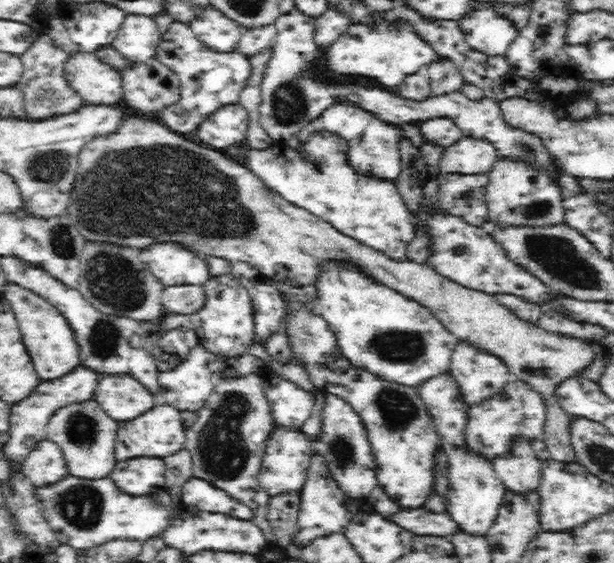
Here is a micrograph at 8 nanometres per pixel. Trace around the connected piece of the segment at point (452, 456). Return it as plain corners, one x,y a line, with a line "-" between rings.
449,372
426,381
417,389
433,416
438,436
442,440
442,450
449,459
450,490
444,497
445,509
460,524
462,531
472,535
488,535
497,520
507,490
494,471
493,460
470,449
466,442
471,405
466,402
458,381

